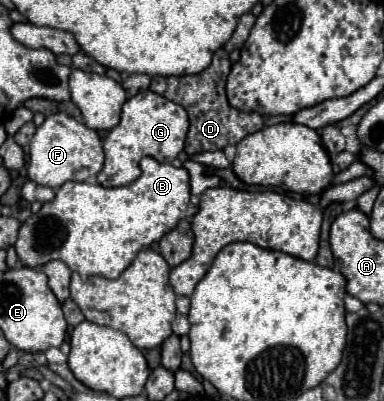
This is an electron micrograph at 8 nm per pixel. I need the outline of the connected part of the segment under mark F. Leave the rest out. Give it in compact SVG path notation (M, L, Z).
M64 112L46 116L44 124L36 130L30 142L28 178L36 184L60 188L64 182L70 180L86 182L90 176L96 176L102 170L102 166L104 166L104 150L98 132Z

